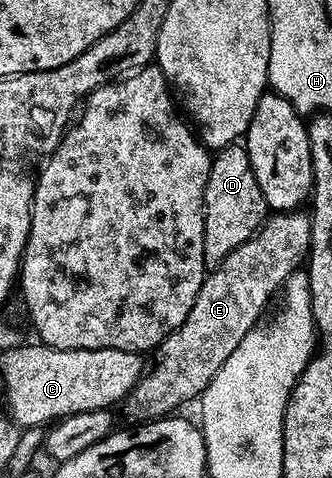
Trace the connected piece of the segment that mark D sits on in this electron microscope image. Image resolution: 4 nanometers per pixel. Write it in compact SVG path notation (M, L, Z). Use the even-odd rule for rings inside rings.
M235 143L226 145L213 154L208 171L208 183L204 187L204 259L213 267L236 251L256 232L268 216L268 206L256 183L256 171L248 159L245 148Z

